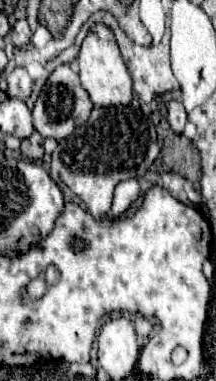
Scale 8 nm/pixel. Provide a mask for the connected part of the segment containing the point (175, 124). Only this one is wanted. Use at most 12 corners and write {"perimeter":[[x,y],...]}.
{"perimeter":[[178,100],[168,102],[168,122],[184,132],[186,112]]}

